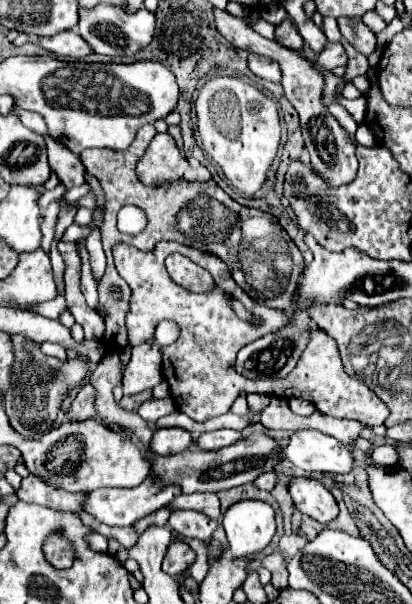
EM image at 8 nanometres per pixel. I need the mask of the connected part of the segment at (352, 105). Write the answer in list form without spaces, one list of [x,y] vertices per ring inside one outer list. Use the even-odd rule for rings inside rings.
[[[340,95],[337,98],[337,102],[352,115],[352,117],[358,124],[361,124],[364,121],[367,109],[367,101],[364,96],[360,96],[355,100],[348,100]]]

